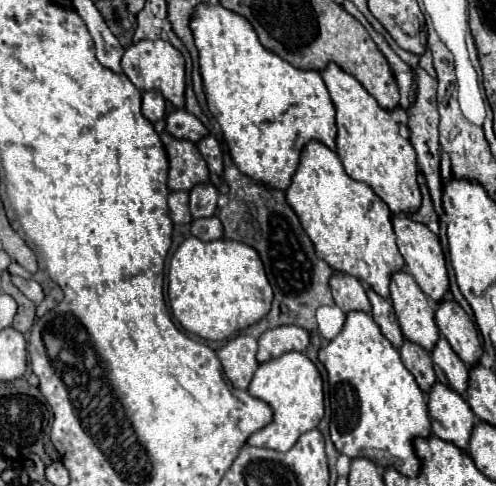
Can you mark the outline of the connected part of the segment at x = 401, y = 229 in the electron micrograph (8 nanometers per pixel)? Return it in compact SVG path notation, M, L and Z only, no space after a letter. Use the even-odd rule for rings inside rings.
M392 215L392 227L394 227L394 233L396 233L398 249L404 257L404 269L416 279L420 289L432 301L442 301L444 293L448 291L448 275L446 275L446 261L444 261L444 253L440 249L438 237L424 223L412 221L410 217Z

